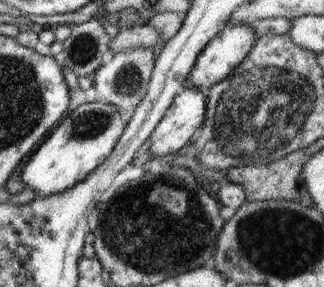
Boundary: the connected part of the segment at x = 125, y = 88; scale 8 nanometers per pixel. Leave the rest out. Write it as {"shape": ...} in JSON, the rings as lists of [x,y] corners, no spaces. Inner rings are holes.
{"shape":[[[153,47],[129,48],[124,52],[108,57],[91,76],[99,100],[104,100],[106,103],[115,106],[124,114],[131,114],[148,90],[156,57],[157,51]]]}

